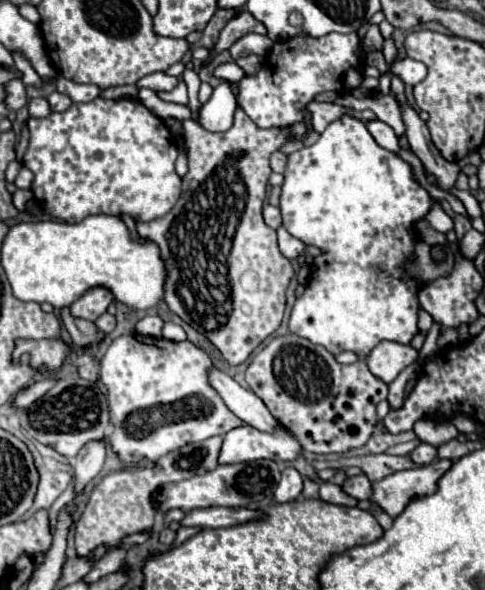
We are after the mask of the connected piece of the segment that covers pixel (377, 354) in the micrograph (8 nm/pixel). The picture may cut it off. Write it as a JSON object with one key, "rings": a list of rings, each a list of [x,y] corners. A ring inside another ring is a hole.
{"rings":[[[381,341],[365,359],[369,371],[387,385],[411,363],[417,361],[417,351],[411,345]]]}

